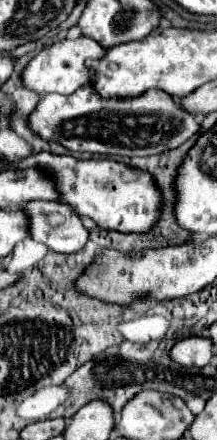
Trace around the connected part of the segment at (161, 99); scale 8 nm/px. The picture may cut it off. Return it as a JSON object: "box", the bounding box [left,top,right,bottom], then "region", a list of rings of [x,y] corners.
{"box":[27,85,199,157],"region":[[[85,85],[85,87],[77,89],[77,91],[71,93],[69,97],[65,97],[65,95],[43,95],[43,97],[39,99],[37,107],[31,111],[31,115],[29,115],[29,119],[27,119],[27,125],[29,125],[29,129],[31,129],[33,133],[37,133],[41,139],[61,143],[61,145],[67,147],[69,151],[85,151],[85,153],[99,153],[99,155],[125,155],[125,157],[159,155],[159,153],[163,153],[163,149],[175,149],[175,147],[179,147],[181,143],[185,143],[189,137],[193,137],[193,135],[199,131],[199,123],[197,123],[195,115],[191,115],[191,113],[187,113],[185,109],[181,109],[181,105],[179,105],[171,95],[167,95],[167,93],[159,91],[159,89],[151,89],[151,91],[143,93],[141,97],[129,97],[129,99],[103,99],[99,93],[95,93],[95,89],[93,89],[91,85]]]}

